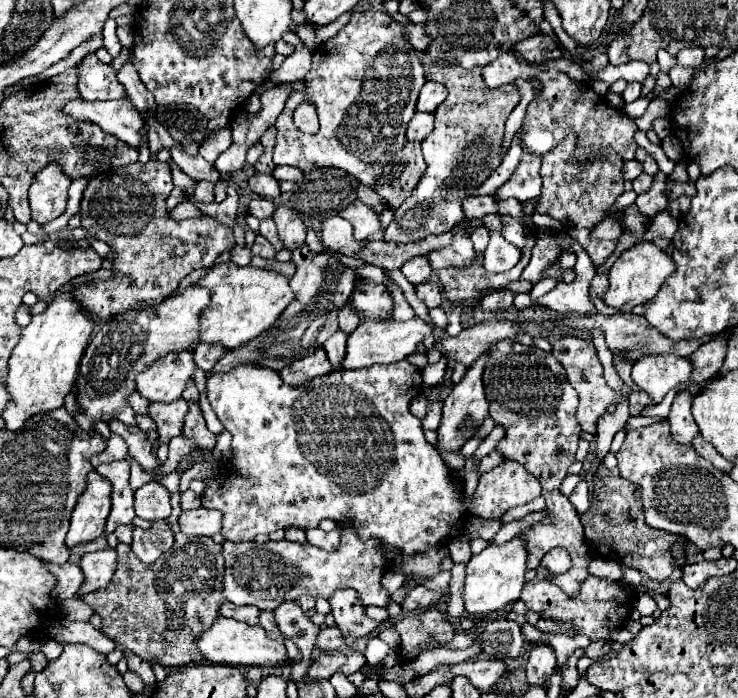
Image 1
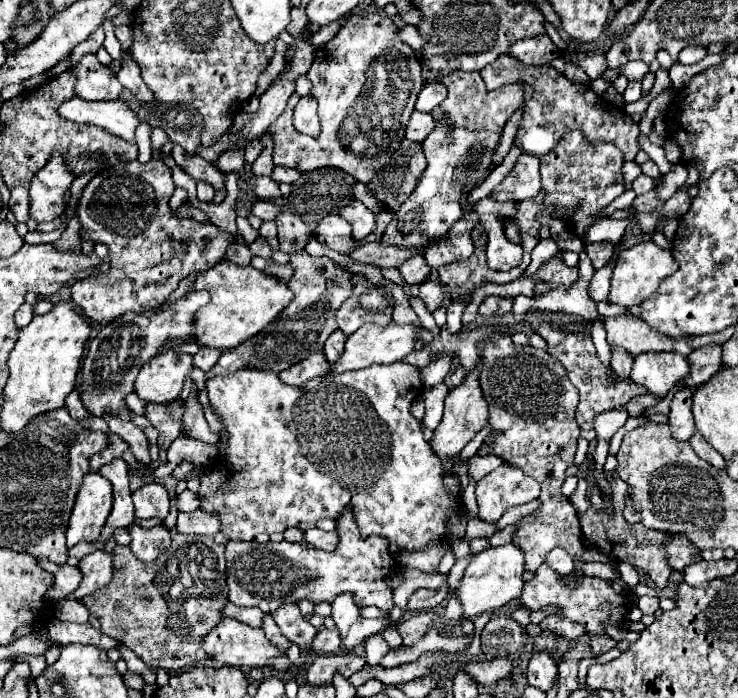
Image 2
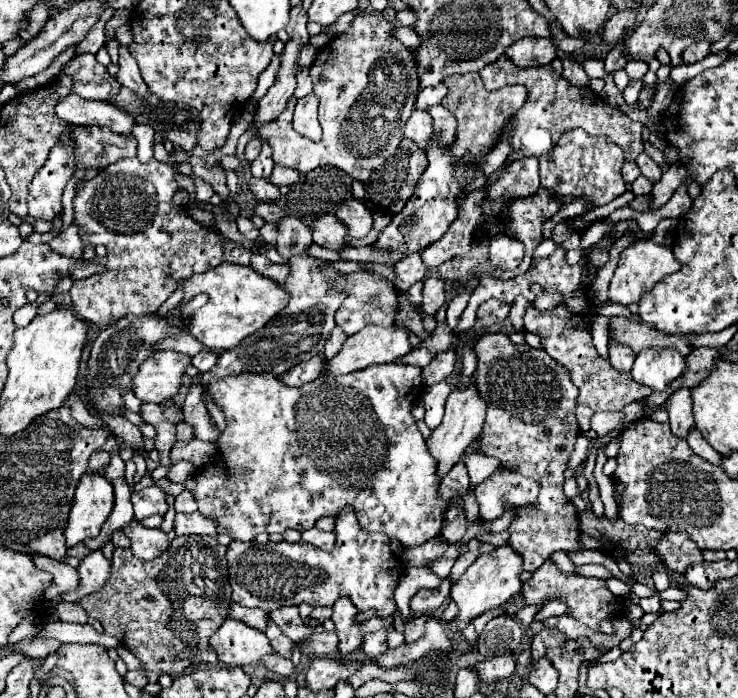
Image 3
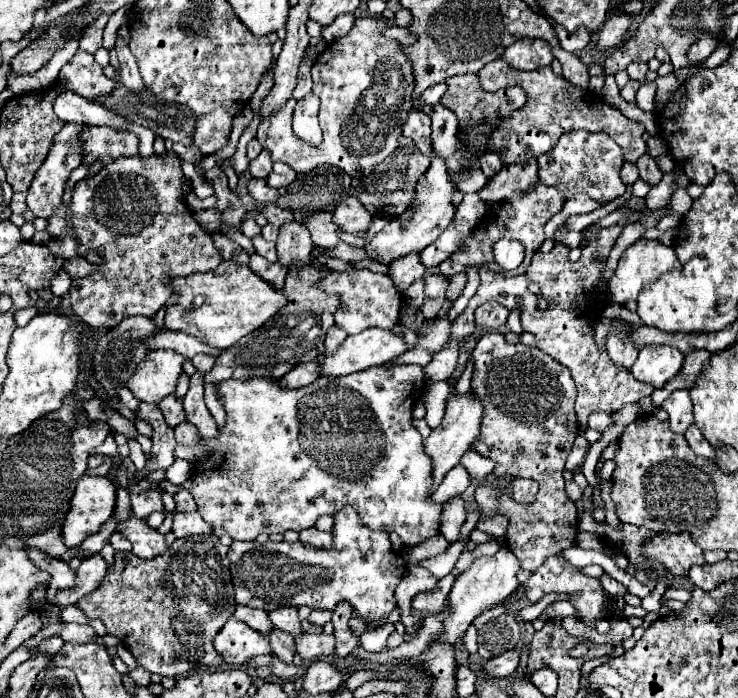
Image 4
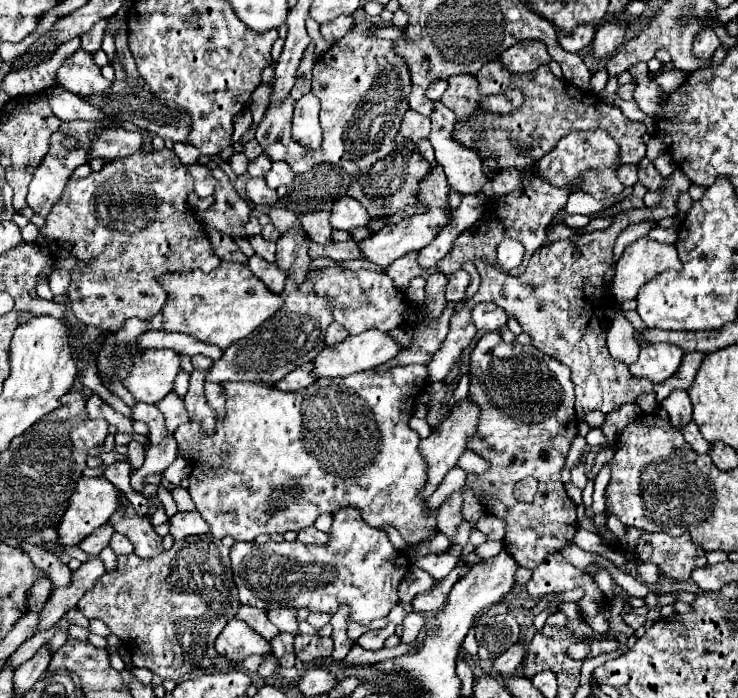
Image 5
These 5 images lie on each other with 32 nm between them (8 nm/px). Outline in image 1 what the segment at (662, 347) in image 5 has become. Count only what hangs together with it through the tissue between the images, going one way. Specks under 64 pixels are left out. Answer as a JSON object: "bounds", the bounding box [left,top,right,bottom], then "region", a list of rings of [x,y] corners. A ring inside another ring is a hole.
{"bounds":[632,356,692,406],"region":[[[646,356],[634,364],[632,378],[656,406],[670,390],[690,382],[692,364],[682,356]]]}

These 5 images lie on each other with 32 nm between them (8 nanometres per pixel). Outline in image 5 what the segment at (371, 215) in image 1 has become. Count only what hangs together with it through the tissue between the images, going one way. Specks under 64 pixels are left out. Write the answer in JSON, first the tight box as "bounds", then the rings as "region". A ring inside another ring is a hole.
{"bounds":[332,196,370,230],"region":[[[344,196],[340,200],[334,202],[332,206],[332,226],[338,228],[338,230],[352,230],[352,228],[358,228],[358,226],[366,226],[370,222],[370,216],[366,212],[366,208],[350,198],[350,196]]]}

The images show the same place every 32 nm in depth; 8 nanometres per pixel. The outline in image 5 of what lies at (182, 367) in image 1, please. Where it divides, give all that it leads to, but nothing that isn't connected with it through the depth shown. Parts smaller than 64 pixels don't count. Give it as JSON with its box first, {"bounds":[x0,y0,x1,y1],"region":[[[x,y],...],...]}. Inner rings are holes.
{"bounds":[124,350,180,404],"region":[[[146,350],[132,368],[124,386],[138,402],[158,404],[174,390],[174,380],[180,372],[180,354],[174,350]]]}

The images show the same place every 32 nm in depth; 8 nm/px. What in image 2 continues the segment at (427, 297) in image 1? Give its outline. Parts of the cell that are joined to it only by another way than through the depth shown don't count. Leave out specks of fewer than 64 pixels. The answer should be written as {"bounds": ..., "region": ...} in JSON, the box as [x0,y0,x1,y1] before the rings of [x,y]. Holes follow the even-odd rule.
{"bounds":[420,280,444,312],"region":[[[426,280],[420,284],[420,298],[424,300],[426,308],[432,312],[442,306],[444,300],[444,286],[438,280]]]}

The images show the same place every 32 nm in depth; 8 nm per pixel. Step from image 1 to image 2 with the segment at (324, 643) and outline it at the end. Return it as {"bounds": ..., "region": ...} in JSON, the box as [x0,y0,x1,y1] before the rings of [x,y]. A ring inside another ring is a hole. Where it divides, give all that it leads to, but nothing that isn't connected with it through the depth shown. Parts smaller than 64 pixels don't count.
{"bounds":[312,628,342,652],"region":[[[322,628],[318,634],[316,634],[316,640],[312,642],[312,650],[314,652],[338,652],[342,646],[342,640],[340,640],[340,632],[338,628],[334,630],[328,630],[328,628]]]}

